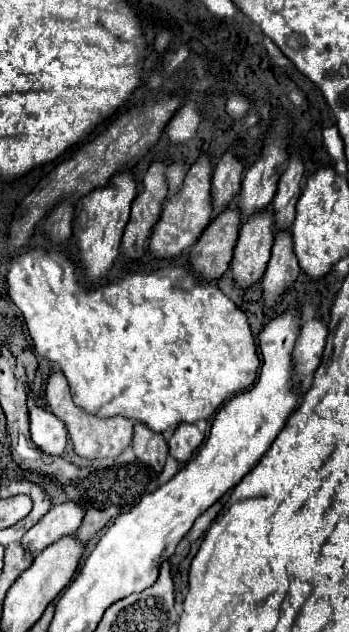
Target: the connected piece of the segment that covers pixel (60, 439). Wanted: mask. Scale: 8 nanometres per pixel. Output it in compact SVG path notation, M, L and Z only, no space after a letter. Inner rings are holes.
M32 406L30 408L30 432L36 448L50 456L62 456L68 440L68 430L60 418L56 418L50 410Z

